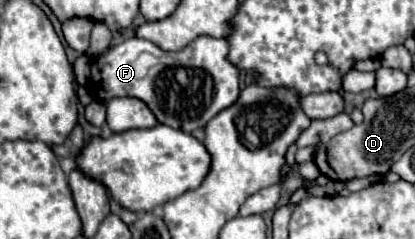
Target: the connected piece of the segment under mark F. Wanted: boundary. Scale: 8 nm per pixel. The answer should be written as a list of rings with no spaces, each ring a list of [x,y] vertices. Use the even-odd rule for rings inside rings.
[[[133,36],[91,62],[89,94],[101,102],[115,96],[135,96],[147,102],[161,124],[193,132],[229,108],[239,96],[239,70],[227,62],[227,48],[225,40],[199,36],[179,52],[165,52],[149,40]],[[173,78],[181,90],[173,90]]]

